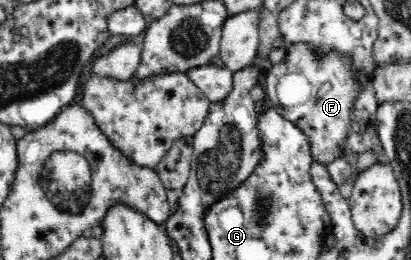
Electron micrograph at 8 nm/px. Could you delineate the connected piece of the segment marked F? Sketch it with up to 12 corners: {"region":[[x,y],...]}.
{"region":[[291,43],[267,71],[273,108],[313,162],[342,157],[364,81],[348,55]]}

